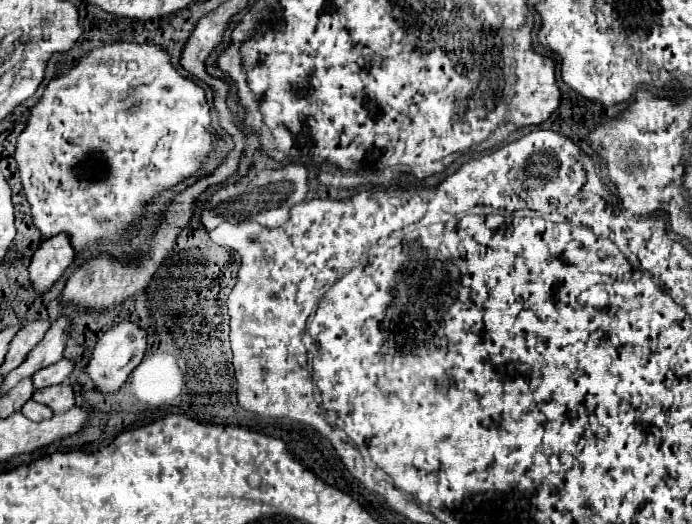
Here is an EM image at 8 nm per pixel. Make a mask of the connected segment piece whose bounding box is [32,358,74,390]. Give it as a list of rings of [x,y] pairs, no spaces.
[[[62,358],[60,362],[48,366],[48,368],[42,368],[38,370],[34,376],[32,376],[32,382],[34,382],[34,390],[42,390],[42,388],[48,388],[48,386],[56,386],[60,382],[64,382],[70,372],[74,368],[74,362],[72,360],[66,360]]]

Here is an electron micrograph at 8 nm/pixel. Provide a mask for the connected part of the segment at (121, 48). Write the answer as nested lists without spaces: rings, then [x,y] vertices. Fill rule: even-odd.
[[[118,40],[118,42],[112,42],[112,44],[98,46],[98,50],[92,50],[88,56],[78,58],[76,64],[72,68],[68,68],[68,72],[60,72],[54,80],[48,82],[48,86],[44,88],[42,98],[30,108],[22,134],[16,138],[14,158],[16,158],[16,164],[18,164],[18,174],[20,174],[24,196],[28,200],[28,204],[30,204],[30,210],[32,210],[32,222],[40,230],[42,240],[48,240],[48,238],[52,238],[56,234],[68,234],[72,246],[76,248],[76,252],[80,252],[84,248],[90,248],[96,242],[124,244],[124,242],[136,238],[138,236],[138,226],[140,226],[142,218],[146,218],[146,208],[152,204],[152,200],[156,196],[160,196],[162,192],[172,190],[180,182],[184,182],[190,176],[194,176],[202,168],[206,156],[210,152],[214,152],[218,138],[220,136],[216,134],[216,130],[212,128],[212,122],[210,122],[210,106],[208,106],[208,100],[206,100],[204,88],[200,88],[198,84],[194,84],[190,78],[182,76],[176,70],[176,66],[170,62],[170,52],[166,48],[162,48],[162,46],[154,44],[154,42],[134,44],[134,42]],[[136,100],[144,100],[144,104],[142,104],[142,108],[138,112],[160,112],[160,108],[162,108],[160,116],[134,116],[134,120],[132,120],[132,116],[124,116],[126,108],[130,108]]]

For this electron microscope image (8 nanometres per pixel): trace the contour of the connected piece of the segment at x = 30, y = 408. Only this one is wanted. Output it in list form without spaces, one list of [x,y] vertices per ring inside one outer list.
[[[32,398],[22,406],[22,414],[34,422],[42,422],[50,416],[54,416],[54,412],[48,408],[48,406],[42,406],[40,402],[34,402]]]

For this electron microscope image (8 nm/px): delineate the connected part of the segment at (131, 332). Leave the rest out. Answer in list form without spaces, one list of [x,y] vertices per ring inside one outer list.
[[[122,322],[114,328],[110,328],[96,344],[92,358],[86,366],[86,374],[90,376],[90,380],[94,382],[94,388],[98,392],[110,394],[110,392],[118,392],[124,382],[128,380],[130,372],[142,362],[144,358],[144,348],[146,348],[146,332],[142,328],[138,328],[132,322]]]

